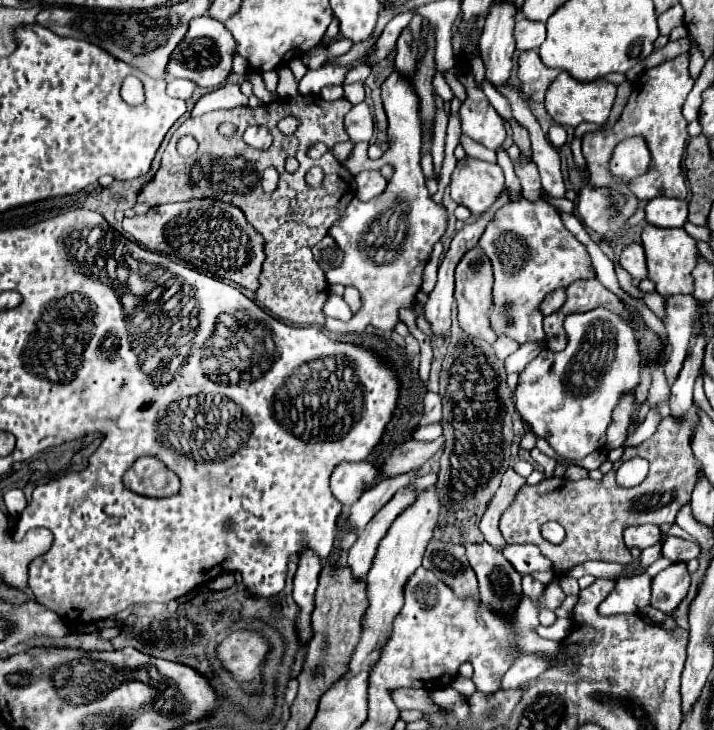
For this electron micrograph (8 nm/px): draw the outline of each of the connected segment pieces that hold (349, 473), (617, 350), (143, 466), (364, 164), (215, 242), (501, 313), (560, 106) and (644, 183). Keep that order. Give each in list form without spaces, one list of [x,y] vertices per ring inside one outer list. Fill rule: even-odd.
[[[340,463],[332,473],[332,493],[348,507],[354,505],[368,487],[384,479],[388,477],[372,463]]]
[[[600,307],[582,313],[586,327],[564,327],[568,345],[560,353],[540,351],[518,379],[514,393],[520,417],[544,437],[566,469],[606,445],[606,427],[620,395],[640,383],[640,353],[632,329],[612,311]]]
[[[140,457],[126,471],[124,485],[146,497],[172,497],[180,491],[180,479],[156,457]]]
[[[394,71],[382,85],[382,101],[388,115],[390,149],[380,159],[372,160],[366,153],[368,143],[360,143],[354,147],[344,167],[352,175],[358,175],[362,171],[380,169],[388,164],[394,167],[394,175],[382,195],[370,201],[360,201],[354,197],[348,203],[344,215],[328,231],[344,251],[344,261],[338,269],[328,271],[326,279],[330,283],[356,287],[362,299],[362,307],[352,315],[350,321],[342,323],[326,319],[326,329],[338,335],[360,333],[368,325],[382,331],[394,331],[396,323],[400,323],[400,309],[412,309],[416,317],[422,317],[424,305],[416,301],[416,293],[422,289],[422,275],[430,261],[432,247],[442,239],[448,227],[446,207],[432,201],[426,189],[426,177],[420,167],[422,123],[418,117],[418,97],[414,87]]]
[[[206,197],[158,205],[144,215],[136,215],[132,219],[124,217],[122,227],[144,249],[172,255],[174,259],[210,277],[228,279],[250,291],[256,291],[260,287],[266,241],[252,225],[248,225],[244,211],[232,203],[222,203]]]
[[[520,199],[506,203],[502,209],[496,211],[494,219],[488,223],[478,245],[490,257],[494,267],[494,305],[490,311],[490,323],[498,335],[508,335],[518,343],[546,339],[542,331],[542,313],[538,311],[538,305],[548,293],[568,287],[572,281],[578,279],[588,281],[594,277],[594,269],[586,247],[564,227],[560,213],[544,199],[536,199],[536,201]]]
[[[562,71],[552,81],[552,85],[548,87],[544,107],[550,113],[550,117],[556,123],[560,123],[562,127],[578,127],[580,123],[602,125],[608,119],[608,115],[610,115],[614,97],[616,97],[616,85],[612,85],[612,83],[608,83],[604,79],[596,79],[592,83],[580,83],[580,81],[572,79],[566,71]]]
[[[682,53],[680,57],[674,57],[672,61],[666,61],[658,67],[648,69],[644,75],[640,75],[634,83],[634,97],[628,99],[620,119],[616,125],[608,131],[594,131],[586,133],[582,137],[582,153],[588,163],[590,181],[594,185],[612,185],[612,173],[608,173],[608,161],[612,157],[612,149],[618,145],[618,141],[624,141],[628,137],[642,137],[648,145],[648,151],[652,153],[652,165],[648,165],[648,173],[636,177],[628,189],[632,189],[634,197],[638,199],[652,199],[652,197],[674,197],[674,199],[686,199],[688,187],[686,176],[682,175],[682,155],[688,141],[686,125],[688,121],[682,117],[682,103],[686,101],[686,95],[690,93],[694,85],[694,79],[688,69],[688,53]]]

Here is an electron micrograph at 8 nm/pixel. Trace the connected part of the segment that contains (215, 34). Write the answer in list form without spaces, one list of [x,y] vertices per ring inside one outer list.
[[[202,15],[190,21],[190,29],[184,41],[174,49],[172,59],[168,63],[168,75],[184,77],[200,87],[216,89],[226,81],[226,75],[232,73],[234,55],[236,55],[236,39],[230,35],[230,31],[210,15]]]

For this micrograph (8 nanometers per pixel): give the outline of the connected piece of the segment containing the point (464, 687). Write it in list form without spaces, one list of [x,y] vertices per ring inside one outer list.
[[[460,675],[457,678],[454,678],[454,681],[451,683],[452,687],[456,689],[459,693],[470,697],[476,692],[476,686],[474,685],[471,679],[466,679]]]

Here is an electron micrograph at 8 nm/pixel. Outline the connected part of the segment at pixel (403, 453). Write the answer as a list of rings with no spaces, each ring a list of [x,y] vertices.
[[[444,435],[434,439],[434,441],[416,441],[416,439],[410,439],[402,447],[392,451],[392,455],[388,457],[386,465],[382,467],[382,473],[388,473],[388,477],[392,477],[392,473],[400,475],[400,473],[416,471],[436,451],[440,451],[442,447],[444,447]]]

